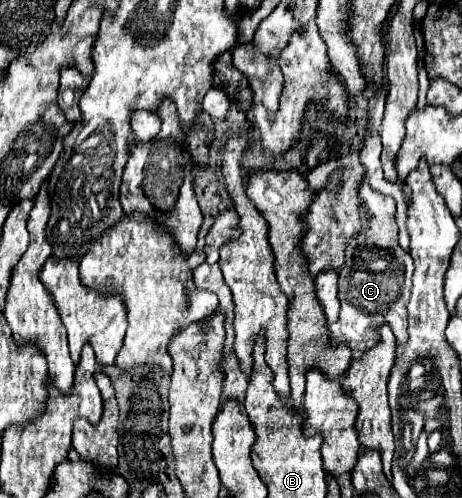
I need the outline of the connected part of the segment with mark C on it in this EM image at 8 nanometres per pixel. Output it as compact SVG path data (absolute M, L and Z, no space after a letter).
M367 183L359 185L359 211L367 215L363 227L351 237L345 249L345 263L337 269L337 287L341 315L335 321L331 331L331 345L349 345L353 351L367 351L373 345L379 345L377 329L389 325L397 337L397 345L405 341L405 305L411 295L411 273L413 261L411 255L399 247L397 241L397 223L395 223L395 201L389 195L383 195L371 189Z

